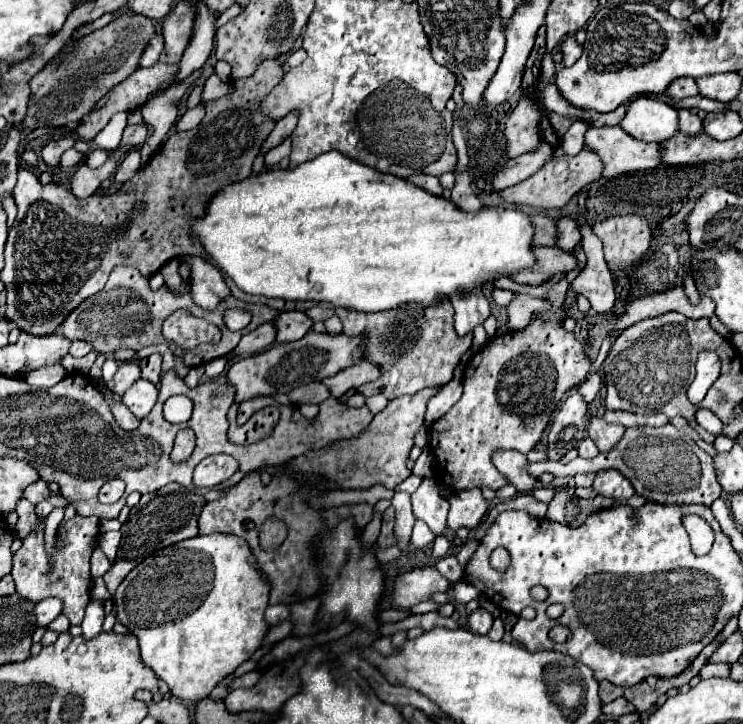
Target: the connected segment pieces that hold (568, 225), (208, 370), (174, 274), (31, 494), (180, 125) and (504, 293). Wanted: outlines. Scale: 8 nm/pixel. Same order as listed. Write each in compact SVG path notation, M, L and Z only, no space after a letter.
M563 216L557 222L557 248L565 252L573 252L573 246L577 246L579 242L581 242L581 232L577 222L569 216Z
M215 358L213 362L205 364L205 376L207 378L217 378L227 370L227 358Z
M169 260L163 268L161 268L161 274L165 278L165 284L175 292L175 294L183 294L185 290L189 290L189 280L183 280L179 276L179 264L177 260Z
M37 480L37 482L33 482L33 484L29 484L25 490L23 490L23 496L29 500L29 502L33 502L33 504L39 504L39 502L43 502L45 498L49 498L49 490L47 490L47 484L43 482L43 480Z
M199 102L195 108L191 108L183 114L183 118L177 122L177 130L181 132L181 130L189 130L189 128L197 126L203 116L205 116L205 106L203 106L203 102Z
M493 288L491 296L493 296L493 302L499 304L499 306L507 306L507 304L515 298L513 292L509 292L509 290L499 290L499 288Z

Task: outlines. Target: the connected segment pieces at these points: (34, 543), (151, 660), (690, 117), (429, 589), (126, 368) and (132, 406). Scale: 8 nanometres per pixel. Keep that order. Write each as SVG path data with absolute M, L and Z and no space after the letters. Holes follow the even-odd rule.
M75 514L71 520L65 520L59 524L57 530L57 540L53 546L53 556L47 556L45 552L45 540L43 540L45 524L41 520L41 526L35 528L27 538L23 540L23 546L15 552L13 558L13 570L11 576L15 580L17 592L23 598L29 598L33 602L41 602L49 596L61 598L65 604L63 614L69 618L71 624L81 624L85 608L89 604L89 590L91 590L91 572L89 572L89 560L91 552L97 546L97 536L99 536L99 518L85 518ZM63 542L63 548L57 544Z
M209 534L177 542L177 546L167 546L145 558L117 588L115 608L117 620L137 636L145 666L169 686L175 698L199 702L263 646L263 638L269 632L265 622L269 590L271 586L263 580L261 568L257 570L253 564L253 554L245 540L229 534Z
M679 110L679 132L687 134L687 136L697 136L701 134L703 126L701 126L701 120L699 116L691 114L689 110Z
M415 568L409 570L393 582L391 602L397 608L411 608L421 600L427 600L433 592L445 592L449 582L435 568Z
M121 362L117 372L113 374L111 382L109 382L109 390L123 394L131 384L135 382L135 362Z
M139 378L123 394L123 404L133 414L137 414L137 418L145 418L151 412L151 408L155 406L155 402L157 402L157 388L149 380L143 380L143 378Z

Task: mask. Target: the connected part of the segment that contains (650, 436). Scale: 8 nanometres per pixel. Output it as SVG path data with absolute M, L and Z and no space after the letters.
M671 424L661 428L651 426L631 426L625 430L623 438L609 452L599 452L595 458L575 458L563 465L559 461L546 460L530 462L528 472L534 478L544 473L557 476L575 476L579 472L597 472L605 468L617 468L625 478L631 480L637 494L659 502L659 504L705 504L711 506L713 500L721 496L721 486L713 470L713 458L703 452L695 440L677 430Z

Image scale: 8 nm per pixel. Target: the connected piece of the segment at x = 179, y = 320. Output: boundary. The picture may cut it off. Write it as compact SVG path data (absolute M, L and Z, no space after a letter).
M177 310L163 322L163 334L167 340L173 340L177 346L193 348L201 342L217 342L219 330L211 322L189 314L189 310Z

